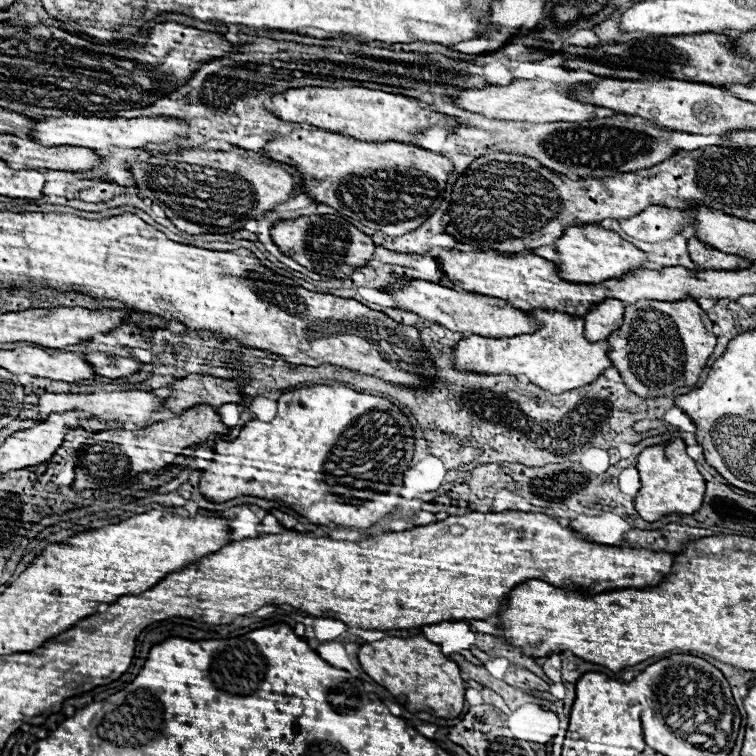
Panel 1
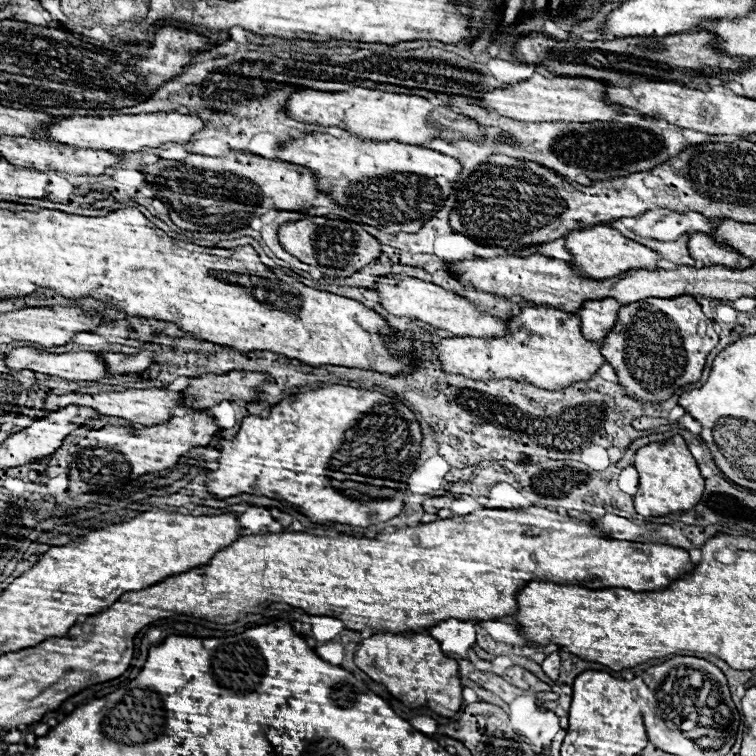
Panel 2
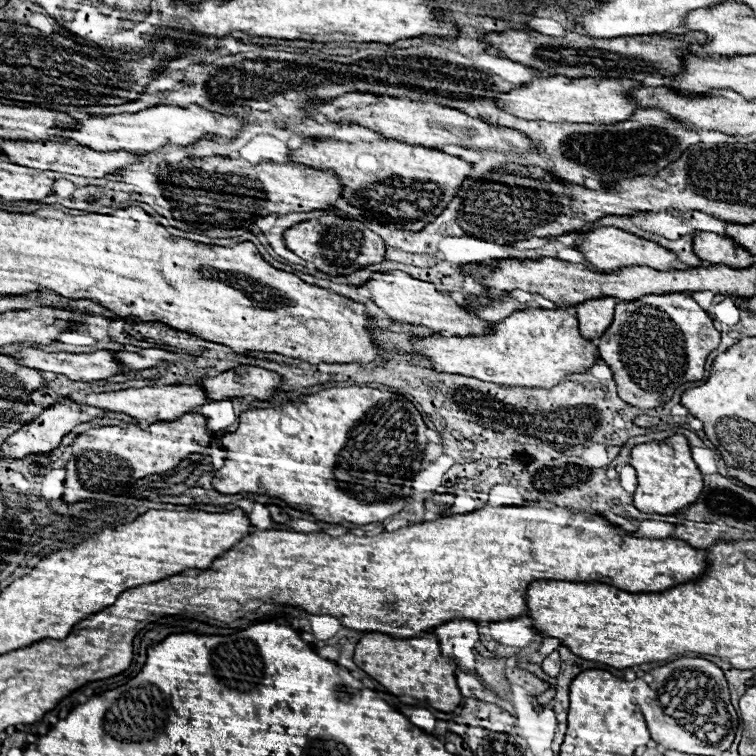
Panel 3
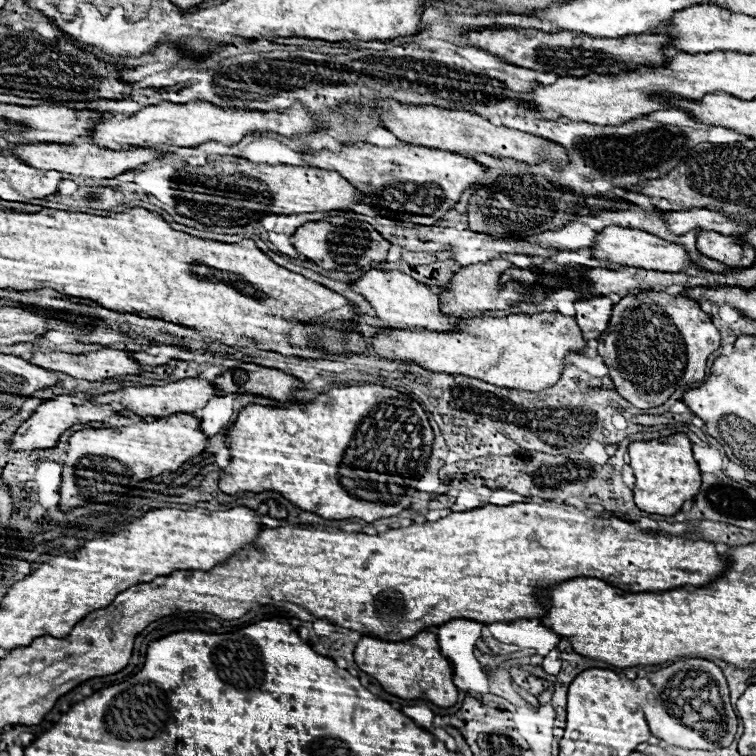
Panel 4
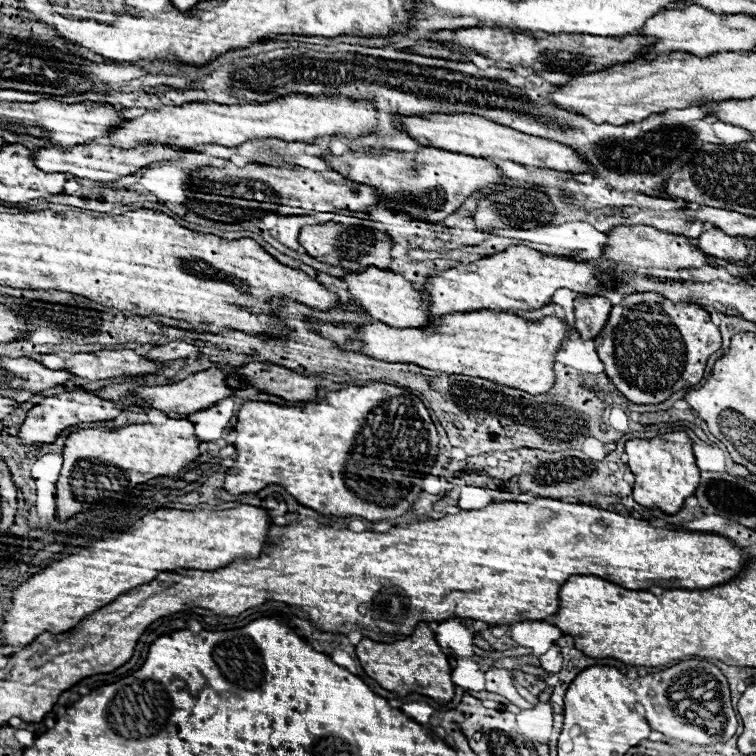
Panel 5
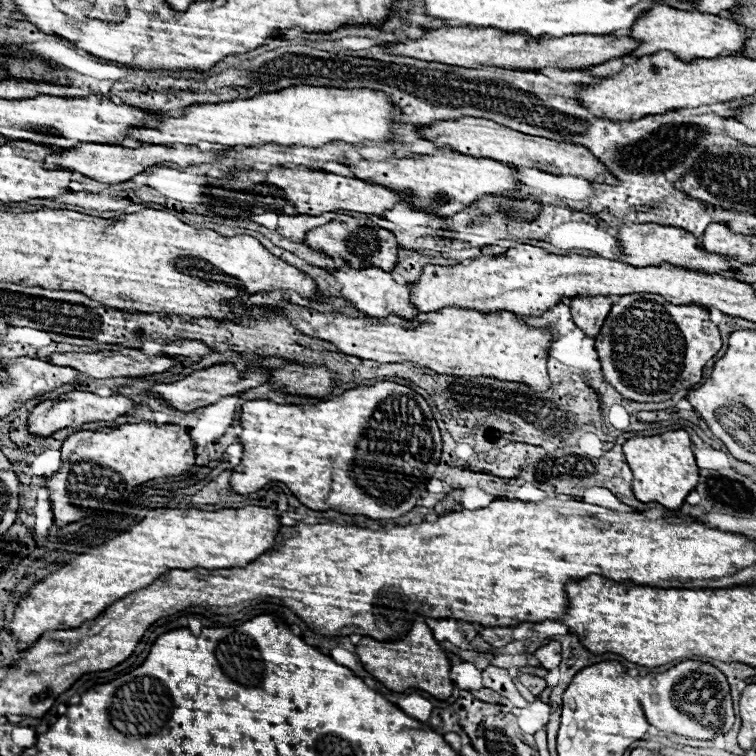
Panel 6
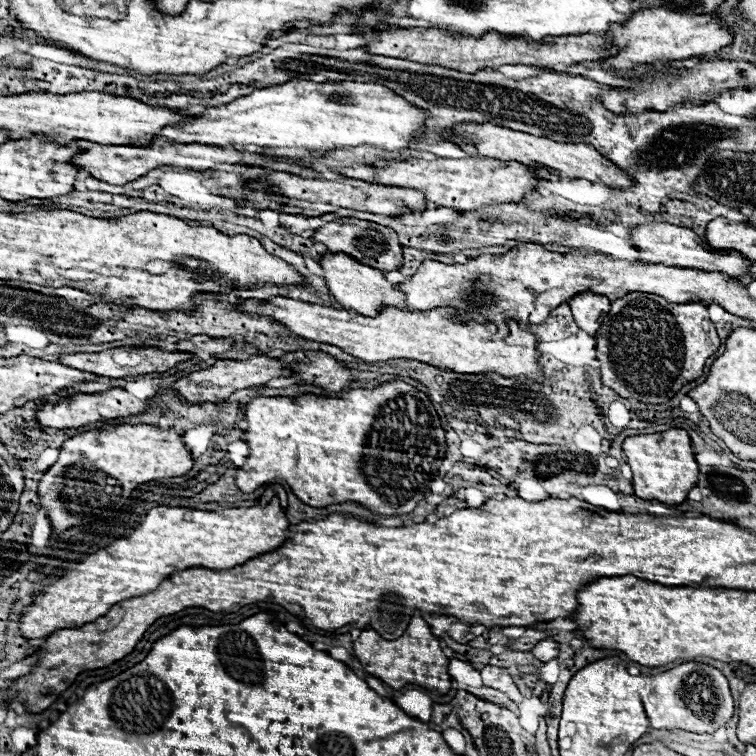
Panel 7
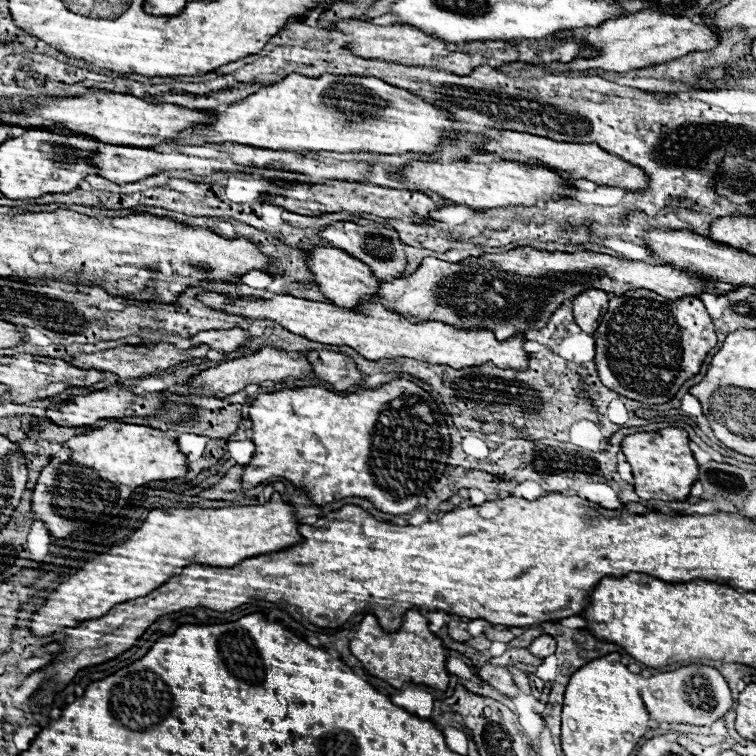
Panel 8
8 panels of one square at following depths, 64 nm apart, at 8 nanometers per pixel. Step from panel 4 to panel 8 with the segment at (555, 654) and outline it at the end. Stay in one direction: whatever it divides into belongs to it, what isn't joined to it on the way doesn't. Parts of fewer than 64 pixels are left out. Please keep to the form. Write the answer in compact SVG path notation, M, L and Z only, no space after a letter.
M540 636L528 646L528 650L536 658L548 658L548 656L552 656L556 652L556 640L552 636Z

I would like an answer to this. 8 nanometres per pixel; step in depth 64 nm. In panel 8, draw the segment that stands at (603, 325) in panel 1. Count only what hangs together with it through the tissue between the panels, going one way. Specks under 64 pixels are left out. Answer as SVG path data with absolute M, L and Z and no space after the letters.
M584 292L572 300L574 320L586 332L594 334L598 328L598 318L608 308L608 294L606 292Z

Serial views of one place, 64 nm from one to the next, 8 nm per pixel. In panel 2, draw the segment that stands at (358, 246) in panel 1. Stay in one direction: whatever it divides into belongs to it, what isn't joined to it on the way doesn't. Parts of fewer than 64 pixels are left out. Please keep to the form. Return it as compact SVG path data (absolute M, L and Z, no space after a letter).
M308 216L296 222L286 222L278 228L278 240L286 252L300 262L316 266L324 276L348 278L380 256L380 242L362 230L362 226L344 220L330 220L324 216Z

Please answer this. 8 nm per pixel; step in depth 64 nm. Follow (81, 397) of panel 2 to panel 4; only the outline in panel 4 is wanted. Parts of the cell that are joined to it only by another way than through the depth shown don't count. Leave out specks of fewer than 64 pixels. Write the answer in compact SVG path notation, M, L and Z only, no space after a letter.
M186 378L180 382L172 382L166 386L136 386L136 388L122 388L116 390L112 394L100 394L100 396L92 396L90 402L92 404L122 404L122 408L130 410L132 414L140 416L140 418L168 418L172 414L192 414L198 408L204 408L206 402L210 398L214 398L214 386L204 380L204 378Z

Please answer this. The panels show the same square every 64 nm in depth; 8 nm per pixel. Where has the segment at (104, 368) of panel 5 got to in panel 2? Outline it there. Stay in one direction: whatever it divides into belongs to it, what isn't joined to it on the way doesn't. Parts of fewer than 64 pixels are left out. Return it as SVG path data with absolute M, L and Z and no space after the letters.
M26 346L26 348L14 348L8 354L4 354L4 362L14 372L32 370L70 382L90 382L108 376L106 366L96 352L50 354Z

